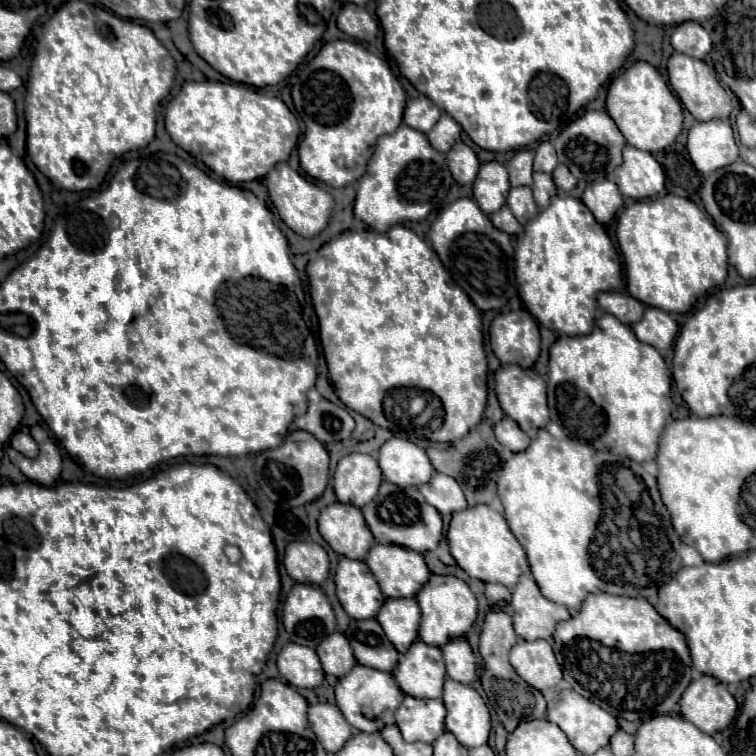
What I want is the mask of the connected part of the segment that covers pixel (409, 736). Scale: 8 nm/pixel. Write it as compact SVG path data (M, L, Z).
M406 695L396 711L396 725L406 741L434 743L444 733L446 709L440 699L418 699Z

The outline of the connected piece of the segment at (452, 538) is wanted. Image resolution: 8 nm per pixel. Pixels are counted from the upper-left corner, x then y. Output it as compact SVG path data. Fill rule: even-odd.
M474 505L454 513L448 527L448 545L456 563L474 579L502 583L512 589L520 575L530 573L524 547L512 535L504 515L488 505Z

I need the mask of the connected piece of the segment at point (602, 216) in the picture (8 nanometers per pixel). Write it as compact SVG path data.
M604 179L604 181L594 181L586 187L582 203L594 213L598 223L608 225L616 215L616 211L622 207L624 197L614 181Z

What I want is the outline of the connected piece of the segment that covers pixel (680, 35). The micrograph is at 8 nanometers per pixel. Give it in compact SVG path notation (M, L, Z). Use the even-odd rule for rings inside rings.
M686 21L674 29L674 33L670 37L670 45L678 53L684 53L684 55L690 55L696 59L704 59L712 49L712 39L700 23Z

